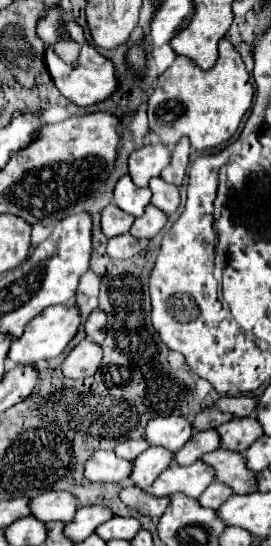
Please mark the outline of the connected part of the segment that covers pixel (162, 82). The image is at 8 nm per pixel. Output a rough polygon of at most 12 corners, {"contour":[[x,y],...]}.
{"contour":[[224,38],[214,68],[178,56],[148,100],[150,132],[196,150],[230,140],[254,86]]}

